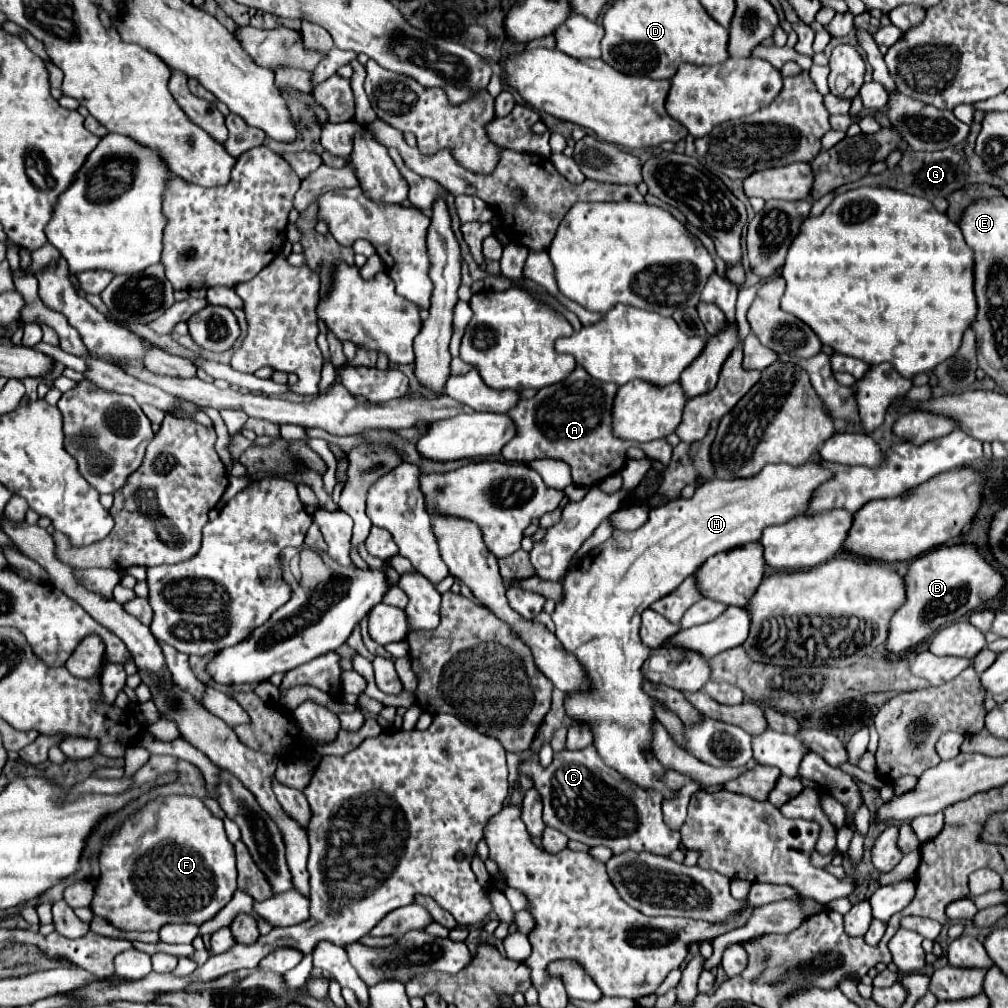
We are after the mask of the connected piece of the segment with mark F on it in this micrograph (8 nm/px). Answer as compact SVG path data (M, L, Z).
M157 797L121 821L103 843L101 875L91 901L91 911L123 931L161 931L169 923L201 925L213 919L237 889L235 849L227 839L223 821L217 819L199 797Z

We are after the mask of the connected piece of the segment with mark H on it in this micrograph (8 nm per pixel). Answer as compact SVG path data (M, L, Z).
M779 463L763 467L761 473L749 479L709 479L693 497L677 497L651 509L647 523L639 529L615 529L605 545L587 553L581 565L567 573L563 593L577 593L577 597L561 597L551 617L563 649L583 665L589 689L569 693L565 697L565 713L589 727L593 745L605 765L643 789L657 789L663 799L677 797L681 785L695 781L673 769L665 769L659 777L649 765L649 757L653 757L653 725L657 721L655 707L665 705L643 691L641 665L649 657L649 647L639 637L641 611L677 589L711 555L759 541L765 527L801 515L813 489L829 477L831 471L819 463L801 467Z

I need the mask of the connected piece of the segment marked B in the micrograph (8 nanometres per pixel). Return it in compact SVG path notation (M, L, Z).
M975 545L939 547L913 559L905 573L905 605L891 617L885 649L889 653L911 649L937 629L959 621L985 599L995 597L1003 585L1005 579L977 553Z

